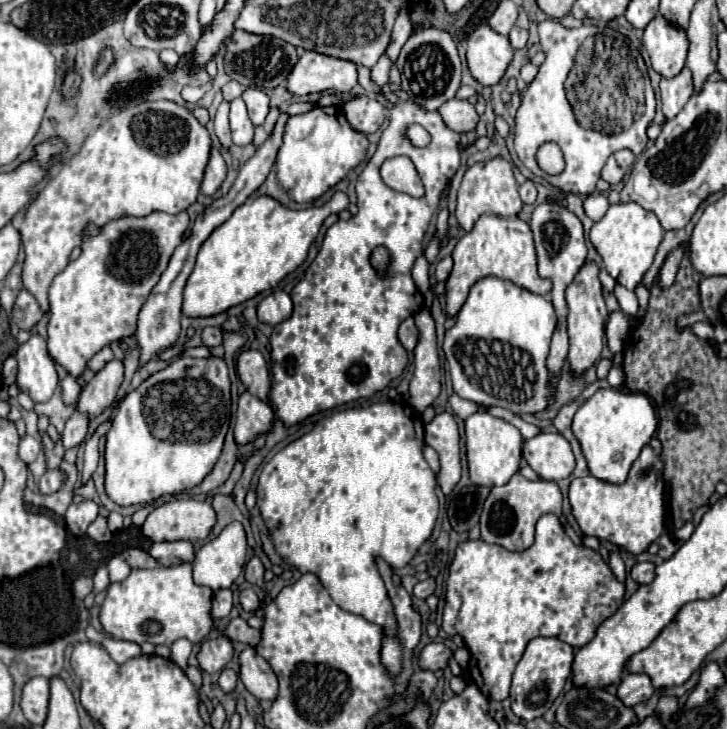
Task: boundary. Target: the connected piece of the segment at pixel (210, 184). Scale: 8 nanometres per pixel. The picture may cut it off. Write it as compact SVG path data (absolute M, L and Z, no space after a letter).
M211 148L209 164L205 168L205 176L201 182L201 192L213 194L221 186L221 182L225 180L225 174L227 174L227 166L225 166L225 160L223 160L219 148Z

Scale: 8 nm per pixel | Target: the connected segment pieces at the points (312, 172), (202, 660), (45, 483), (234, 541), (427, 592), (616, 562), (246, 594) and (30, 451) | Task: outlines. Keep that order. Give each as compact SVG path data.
M315 106L307 114L291 116L285 126L283 144L277 154L277 182L289 198L307 204L335 188L367 156L367 136L353 130L343 116L341 106Z
M215 638L215 640L205 640L201 642L201 648L197 652L197 660L199 660L199 666L201 670L213 674L213 672L221 672L227 662L231 660L233 656L233 646L231 646L231 640L229 638Z
M57 468L57 470L47 470L43 476L41 476L41 484L39 484L39 490L41 494L53 494L61 488L65 476L63 472Z
M231 522L223 532L209 540L201 550L195 552L191 562L193 578L197 586L207 586L213 592L231 588L245 566L247 540L241 522Z
M427 578L423 582L417 582L415 588L413 588L413 596L415 598L427 598L435 592L435 580L433 578Z
M613 552L613 554L611 554L611 560L609 560L609 566L611 566L613 574L617 576L617 580L625 582L625 564L623 564L623 560L621 560L621 556L619 556L617 552Z
M245 588L245 590L241 590L239 602L241 602L245 612L255 612L255 608L259 606L259 596L257 596L257 592L253 588Z
M25 436L25 438L21 440L21 444L19 444L19 456L21 456L21 460L23 460L25 464L33 462L33 460L39 456L39 452L41 452L41 442L39 442L37 438Z

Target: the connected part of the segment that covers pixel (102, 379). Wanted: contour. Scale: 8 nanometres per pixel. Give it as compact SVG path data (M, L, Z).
M111 360L101 372L93 376L93 380L87 382L83 388L77 410L89 420L95 420L103 410L107 410L117 396L117 390L123 382L123 362L121 360Z

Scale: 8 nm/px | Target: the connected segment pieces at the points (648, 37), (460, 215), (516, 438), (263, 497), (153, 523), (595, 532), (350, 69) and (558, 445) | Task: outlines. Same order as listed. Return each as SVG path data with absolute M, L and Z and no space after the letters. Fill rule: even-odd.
M657 14L647 24L641 42L651 56L651 66L655 72L665 78L673 78L683 70L689 50L689 38L683 28Z
M493 158L487 162L477 162L471 168L467 168L463 182L457 192L457 220L465 232L469 232L475 224L475 220L483 214L495 214L495 216L517 216L521 212L521 198L517 192L517 182L513 178L511 164L503 158Z
M475 412L465 420L465 436L467 436L467 462L469 462L469 478L477 486L505 486L511 476L519 470L521 462L521 432L501 420L491 416L489 412Z
M379 402L379 404L371 404L367 408L353 408L353 410L345 410L345 412L335 412L327 418L323 418L311 432L303 434L301 438L297 438L295 442L291 442L289 446L285 446L283 450L279 450L263 468L261 476L259 476L259 484L257 484L257 506L261 510L261 516L263 516L263 522L265 526L269 528L271 536L273 536L273 544L275 544L275 550L277 554L287 560L291 566L295 566L299 572L311 572L315 574L321 584L327 588L327 592L331 594L333 602L337 606L341 606L343 610L351 612L351 614L359 614L363 616L365 620L377 624L383 628L383 644L381 644L381 664L383 668L387 670L387 674L391 678L397 678L401 674L401 666L403 666L403 644L399 640L399 626L397 626L397 618L395 618L395 612L393 612L393 604L387 596L387 590L383 586L383 580L377 572L377 566L375 566L375 556L381 556L385 558L393 568L403 568L407 566L413 556L417 554L419 546L431 536L433 532L433 526L435 526L435 520L437 520L437 514L439 514L439 502L437 502L437 496L435 496L435 474L431 472L427 460L423 458L423 420L417 418L421 416L417 410L413 410L409 406L409 414L407 414L407 408L403 404L397 404L397 402Z
M171 500L147 516L143 534L153 542L205 540L215 520L215 510L207 500Z
M645 446L623 484L609 484L593 476L575 478L569 486L569 502L583 536L595 536L631 554L641 554L663 532L663 462L651 446Z
M305 52L291 74L287 76L287 90L295 96L335 90L347 94L357 84L357 66L337 58L327 58L317 52Z
M539 432L525 440L523 458L543 480L563 480L575 468L569 442L555 432Z

